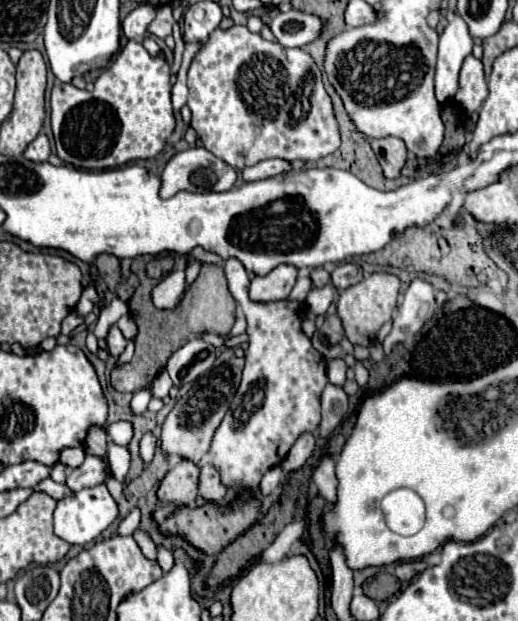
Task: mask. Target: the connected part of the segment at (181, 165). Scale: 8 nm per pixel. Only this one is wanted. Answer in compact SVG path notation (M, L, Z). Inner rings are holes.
M202 146L196 148L188 148L184 152L178 152L170 158L170 162L166 164L166 168L160 174L162 186L160 186L160 196L162 198L170 198L174 194L178 194L180 190L188 190L188 192L224 192L230 190L236 182L236 170L232 166L228 166L226 162L222 162L220 158L216 158L212 152L208 152Z

